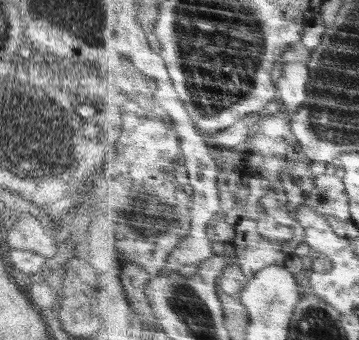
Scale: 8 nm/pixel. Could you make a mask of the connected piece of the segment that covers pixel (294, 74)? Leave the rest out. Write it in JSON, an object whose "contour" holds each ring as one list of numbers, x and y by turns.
{"contour":[[288,64,286,74,278,84,280,98,288,104,290,112,302,110,302,104,308,100,308,84,310,84,310,68,306,64]]}

